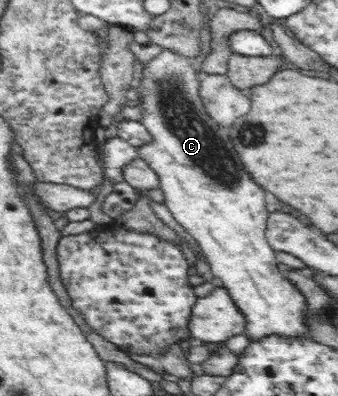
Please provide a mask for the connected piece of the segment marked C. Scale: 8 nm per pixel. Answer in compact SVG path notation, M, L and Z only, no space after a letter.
M163 48L154 59L142 68L142 82L136 88L137 98L132 104L142 107L140 122L152 134L152 143L136 147L142 158L158 175L164 205L186 232L198 242L210 264L211 273L219 285L229 293L240 314L246 318L244 334L251 341L268 335L283 339L308 336L306 298L278 268L276 251L266 238L269 212L266 209L265 191L248 175L241 159L232 147L228 130L220 127L207 113L199 94L198 72L192 61L175 51Z

